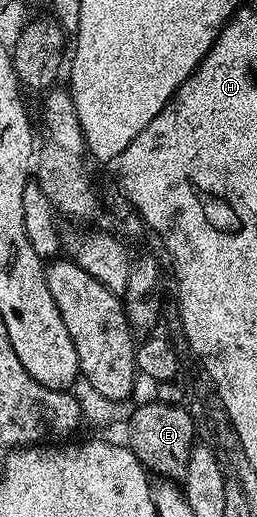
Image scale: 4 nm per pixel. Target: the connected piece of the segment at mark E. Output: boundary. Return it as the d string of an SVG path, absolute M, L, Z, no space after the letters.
M150 399L146 405L135 408L128 414L128 448L133 450L150 474L169 478L170 481L184 482L187 463L195 444L192 419L184 405L172 405Z

